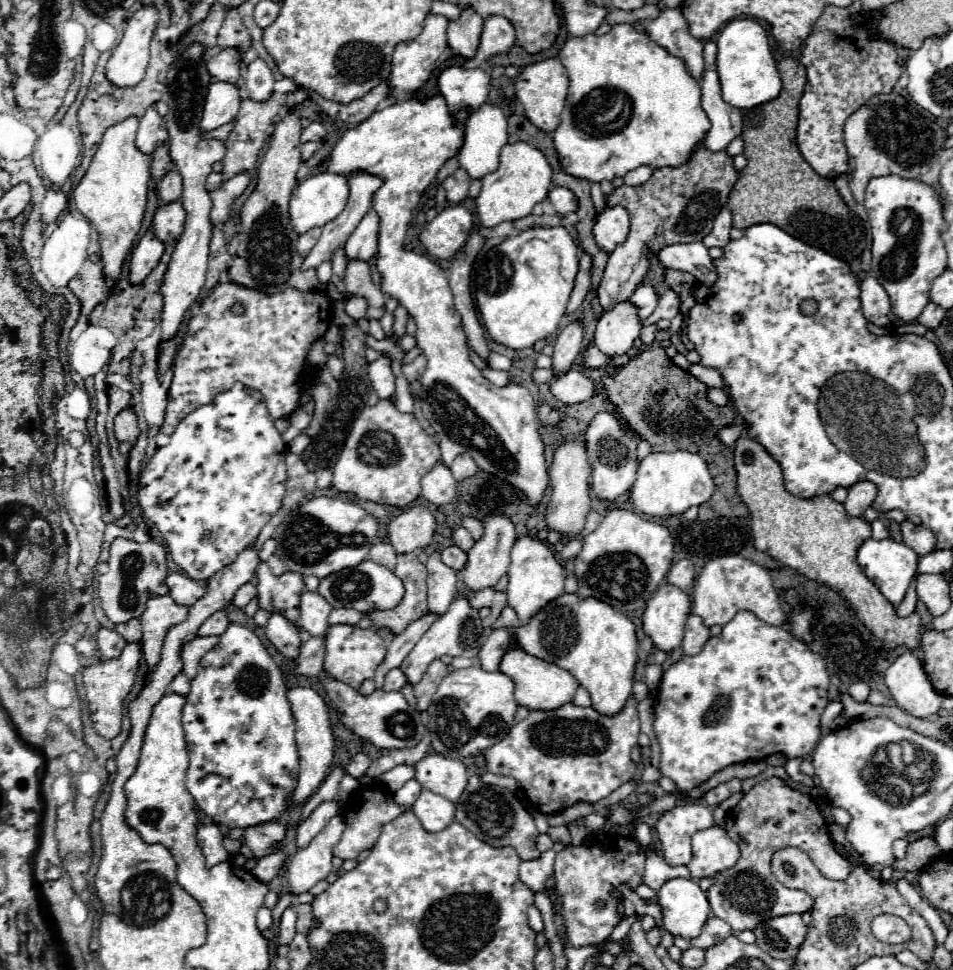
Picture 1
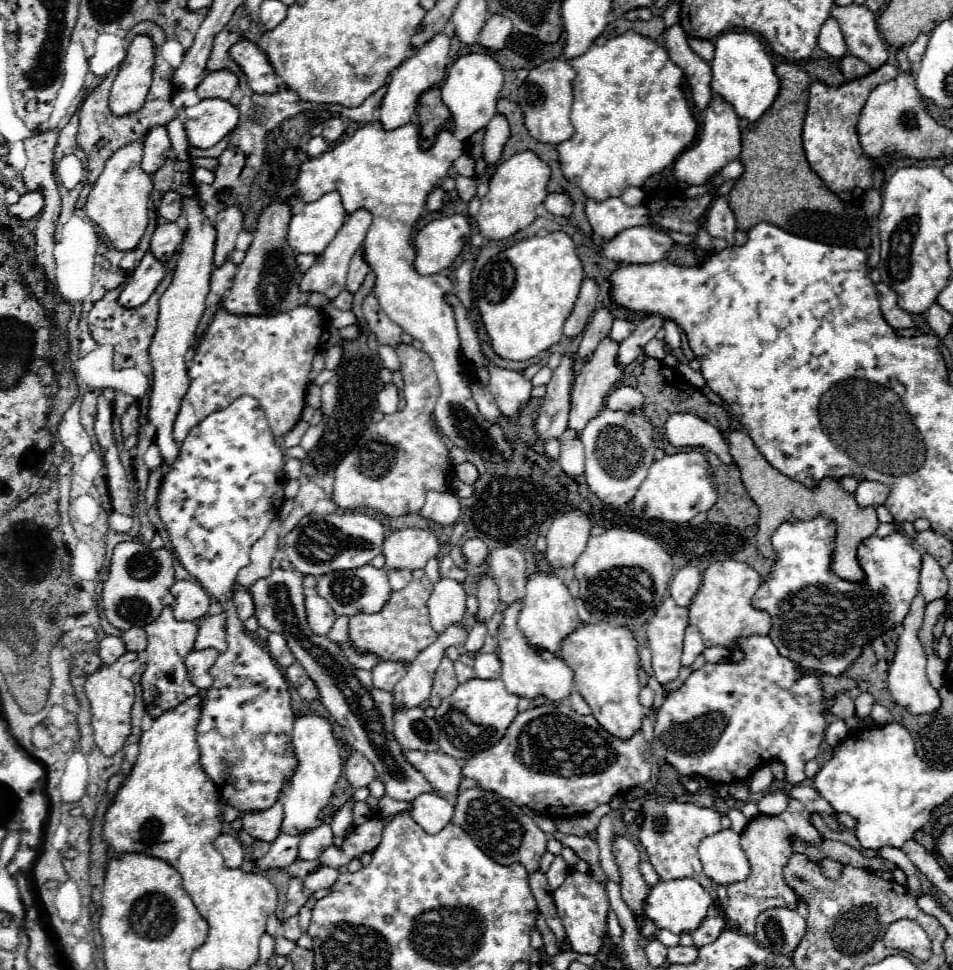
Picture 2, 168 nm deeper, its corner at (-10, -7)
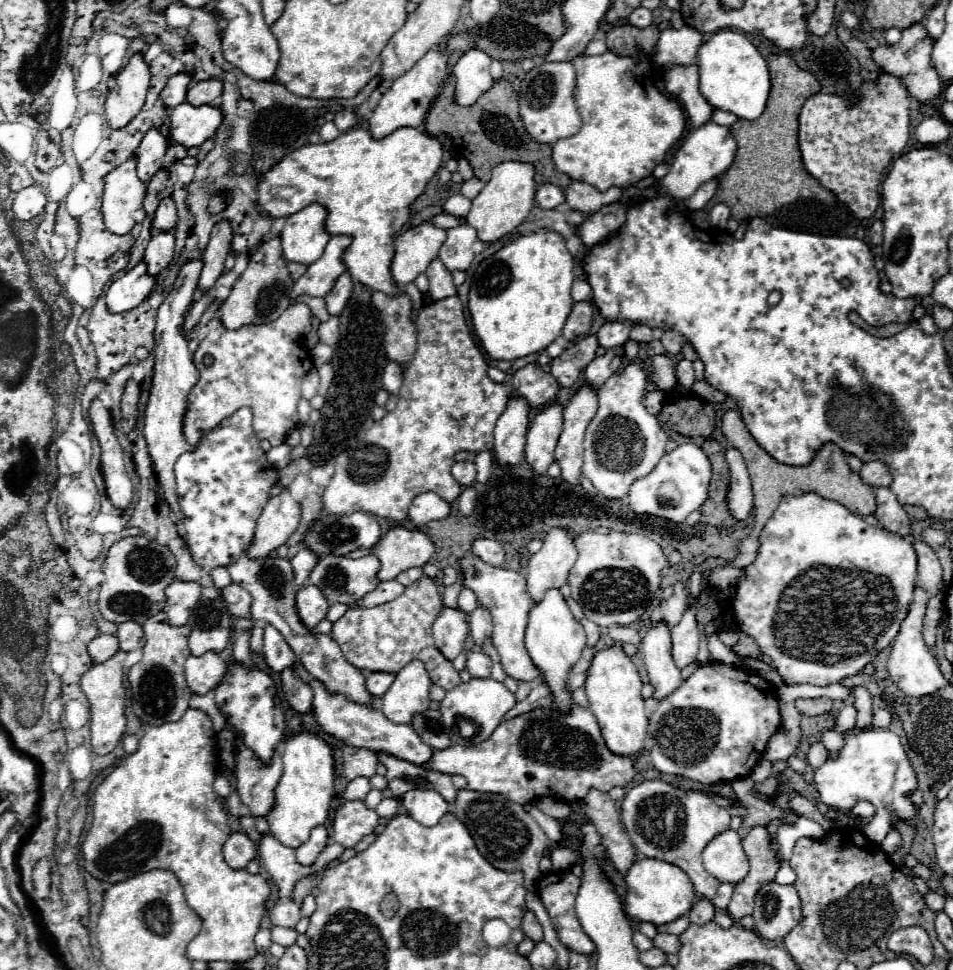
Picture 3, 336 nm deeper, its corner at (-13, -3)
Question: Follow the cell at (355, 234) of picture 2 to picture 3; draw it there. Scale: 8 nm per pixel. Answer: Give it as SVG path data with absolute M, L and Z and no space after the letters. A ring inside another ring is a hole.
M333 235L325 247L325 253L313 265L309 265L309 271L295 283L291 297L325 297L335 285L335 279L347 269L343 267L343 251L347 251L349 245L351 239L347 239L347 235Z

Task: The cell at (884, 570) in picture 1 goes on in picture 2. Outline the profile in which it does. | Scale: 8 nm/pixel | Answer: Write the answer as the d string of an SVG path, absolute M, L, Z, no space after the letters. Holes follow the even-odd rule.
M816 515L806 521L784 521L770 539L776 551L776 559L770 573L764 577L762 585L756 591L752 607L758 611L766 611L772 617L768 637L772 639L782 657L790 659L800 669L814 669L828 675L844 675L848 667L862 655L862 649L870 645L870 641L904 621L910 603L918 593L922 555L902 533L892 533L886 537L870 535L858 547L858 563L864 571L864 581L854 583L840 579L830 569L834 533L836 523L824 515Z

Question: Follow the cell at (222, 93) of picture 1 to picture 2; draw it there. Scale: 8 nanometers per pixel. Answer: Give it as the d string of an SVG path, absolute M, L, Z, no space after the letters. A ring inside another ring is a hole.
M202 99L198 105L186 109L184 129L188 135L188 143L192 147L208 149L208 147L216 145L220 139L224 139L236 127L236 123L238 123L238 109L232 103L228 103L224 99Z

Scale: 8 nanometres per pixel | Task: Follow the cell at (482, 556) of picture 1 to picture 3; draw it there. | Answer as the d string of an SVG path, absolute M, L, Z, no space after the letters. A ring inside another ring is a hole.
M477 607L469 615L469 629L471 629L471 637L477 645L481 645L491 635L493 623L491 623L491 613L487 611L487 607Z

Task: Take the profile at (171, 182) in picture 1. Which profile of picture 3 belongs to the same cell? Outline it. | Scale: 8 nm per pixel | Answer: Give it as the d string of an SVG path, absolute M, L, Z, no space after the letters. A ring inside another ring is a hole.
M165 197L155 215L153 215L153 227L159 229L159 231L171 231L177 223L177 207L175 207L175 201L171 197Z

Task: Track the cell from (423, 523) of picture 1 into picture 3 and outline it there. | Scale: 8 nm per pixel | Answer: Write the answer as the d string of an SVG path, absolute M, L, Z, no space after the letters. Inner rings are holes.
M393 527L375 545L373 553L381 561L379 579L395 579L399 573L411 567L423 567L435 553L433 541L421 531L409 531L405 527Z

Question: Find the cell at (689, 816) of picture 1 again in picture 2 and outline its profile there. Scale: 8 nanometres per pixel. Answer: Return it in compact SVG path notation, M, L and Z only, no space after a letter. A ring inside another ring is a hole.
M642 801L642 823L638 827L638 841L644 847L648 861L660 879L696 879L712 899L716 899L716 885L702 871L698 859L698 845L704 837L720 831L720 813L708 807L698 807L694 803L676 801Z

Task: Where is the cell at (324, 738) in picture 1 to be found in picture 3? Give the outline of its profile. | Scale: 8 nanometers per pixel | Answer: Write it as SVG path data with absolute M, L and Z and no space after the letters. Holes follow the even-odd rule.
M301 731L291 735L283 745L283 777L275 791L275 809L267 815L271 835L283 845L297 849L309 839L313 827L323 825L329 817L335 783L333 749L319 735Z

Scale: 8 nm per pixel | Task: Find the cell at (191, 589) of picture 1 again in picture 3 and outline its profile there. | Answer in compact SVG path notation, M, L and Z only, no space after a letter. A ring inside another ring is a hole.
M175 579L167 589L167 605L165 613L171 625L185 625L191 617L191 611L197 607L201 597L201 585L195 581L179 581Z

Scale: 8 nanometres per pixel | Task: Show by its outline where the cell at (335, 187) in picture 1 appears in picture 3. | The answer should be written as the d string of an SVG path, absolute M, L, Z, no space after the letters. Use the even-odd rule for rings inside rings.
M311 203L299 213L289 215L281 231L283 257L305 265L317 261L331 239L331 235L325 231L325 219L327 209L321 203Z

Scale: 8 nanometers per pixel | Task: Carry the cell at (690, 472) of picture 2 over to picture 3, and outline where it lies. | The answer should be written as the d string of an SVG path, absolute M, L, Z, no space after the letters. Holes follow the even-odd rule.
M683 443L675 451L665 453L657 467L643 479L637 479L629 491L629 507L639 515L657 515L671 521L685 521L691 511L699 509L709 497L711 461L695 443Z

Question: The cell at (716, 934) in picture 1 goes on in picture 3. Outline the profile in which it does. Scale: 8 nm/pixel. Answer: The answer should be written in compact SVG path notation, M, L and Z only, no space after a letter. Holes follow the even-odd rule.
M699 899L689 911L689 921L695 925L709 923L709 921L713 921L713 917L715 917L715 907L707 899Z

